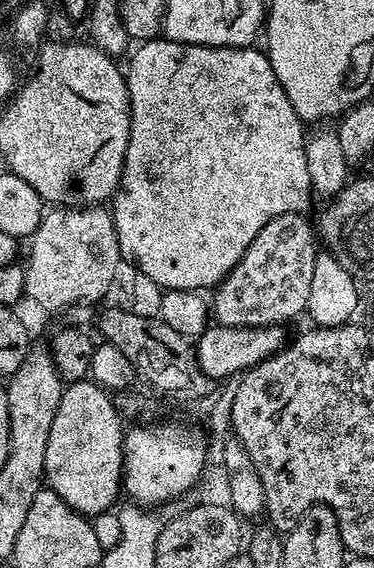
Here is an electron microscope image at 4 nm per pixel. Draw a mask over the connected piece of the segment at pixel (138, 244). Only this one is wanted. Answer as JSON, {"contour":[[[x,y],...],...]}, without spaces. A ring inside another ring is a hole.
{"contour":[[[155,39],[152,41],[141,42],[137,46],[138,49],[134,54],[131,52],[130,66],[125,66],[124,72],[126,74],[126,86],[128,87],[128,95],[130,96],[130,134],[128,135],[128,151],[124,155],[124,167],[122,168],[122,178],[118,184],[117,191],[114,192],[112,198],[112,212],[114,215],[114,226],[118,232],[118,242],[122,248],[123,258],[131,261],[138,267],[138,269],[154,279],[159,287],[165,291],[168,289],[192,289],[195,291],[213,290],[219,286],[227,275],[232,271],[241,257],[248,250],[249,244],[259,234],[260,229],[266,223],[269,223],[278,215],[292,212],[294,207],[300,207],[304,201],[304,185],[310,180],[308,175],[308,155],[306,154],[306,138],[308,136],[307,130],[304,128],[304,122],[298,118],[296,111],[292,107],[292,103],[288,99],[288,95],[284,95],[284,87],[280,87],[280,79],[276,79],[276,71],[272,71],[272,63],[269,57],[261,48],[255,47],[239,47],[237,49],[229,49],[228,47],[216,47],[215,45],[189,45],[188,43],[180,43],[179,41],[168,41],[165,39]]]}

